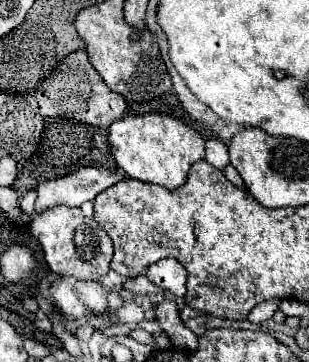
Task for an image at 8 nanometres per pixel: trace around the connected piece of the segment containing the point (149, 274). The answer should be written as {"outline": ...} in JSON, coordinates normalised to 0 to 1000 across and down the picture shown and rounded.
{"outline":[[[521,715],[495,732],[482,732],[463,760],[515,787],[521,798],[540,798],[579,820],[599,815],[599,771],[605,771],[605,749],[599,738],[573,721],[573,715]]]}

